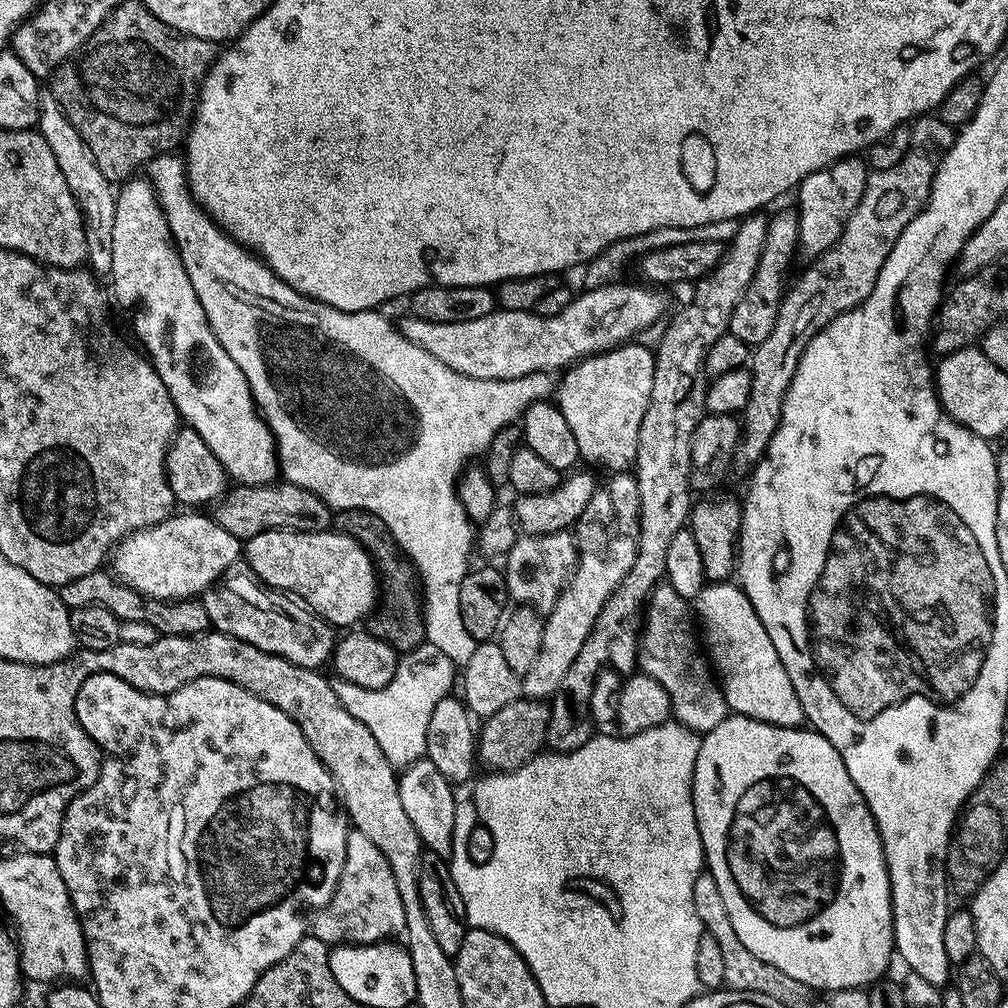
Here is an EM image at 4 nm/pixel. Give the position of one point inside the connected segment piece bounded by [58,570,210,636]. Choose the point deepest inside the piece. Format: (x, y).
(187, 617)

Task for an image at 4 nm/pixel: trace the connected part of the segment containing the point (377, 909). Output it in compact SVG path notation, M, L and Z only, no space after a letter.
M355 830L349 831L348 841L346 842L346 862L342 866L342 874L340 880L336 884L336 889L332 892L332 896L323 905L324 909L317 914L316 917L311 917L310 932L311 935L317 936L320 941L329 946L359 946L361 944L378 944L387 941L389 938L396 938L396 935L401 935L404 932L404 923L406 922L406 910L402 910L402 898L398 894L398 885L394 882L394 874L390 874L390 862L386 862L386 858L382 854L382 850L378 850L378 846L374 846L374 842L370 842L370 838L366 838L366 834Z

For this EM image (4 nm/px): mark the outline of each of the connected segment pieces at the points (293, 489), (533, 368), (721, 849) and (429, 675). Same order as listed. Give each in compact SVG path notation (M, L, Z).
M293 484L277 486L232 486L215 501L210 516L234 538L246 542L260 532L283 528L294 532L326 532L333 527L334 512L318 494Z
M624 283L581 291L581 296L579 293L562 314L553 316L497 310L470 322L426 322L409 315L408 320L398 324L398 331L414 346L422 346L426 354L434 354L450 370L475 380L509 380L535 372L552 374L555 368L567 369L585 356L595 356L639 337L639 332L646 331L663 314L664 300L656 293L659 291Z
M729 715L728 719L714 726L714 730L703 733L692 775L692 805L694 818L698 822L698 834L702 838L707 871L711 872L714 882L718 882L718 891L722 893L722 902L726 905L726 914L730 914L738 942L742 942L742 946L746 946L754 958L762 958L762 962L778 966L778 970L790 974L790 978L798 978L798 982L806 982L806 986L828 994L843 988L871 986L887 973L884 971L888 963L894 960L896 939L884 843L880 840L878 826L870 814L870 806L866 806L866 798L862 798L858 786L854 786L854 778L850 778L850 770L846 770L846 762L842 762L840 752L830 746L821 732L804 726L780 728L776 724L752 720L749 716Z
M427 642L420 644L413 652L407 653L397 663L394 678L386 682L378 690L366 690L362 686L354 686L354 682L336 678L332 680L334 694L374 734L374 742L382 746L382 754L392 763L392 767L403 770L426 753L426 726L430 726L430 714L434 706L453 691L452 683L458 680L457 665L452 663L438 646Z

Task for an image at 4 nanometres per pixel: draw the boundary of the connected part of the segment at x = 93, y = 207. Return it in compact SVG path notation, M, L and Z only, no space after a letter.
M51 90L41 91L40 94L40 123L38 131L42 138L46 138L46 146L50 146L54 158L58 161L58 170L62 170L62 178L66 178L66 186L70 186L70 194L74 194L76 205L84 219L84 233L86 234L87 267L97 277L111 277L114 266L114 210L116 209L117 189L98 170L98 162L94 162L94 154L90 154L90 146L74 130L70 118L58 106Z

